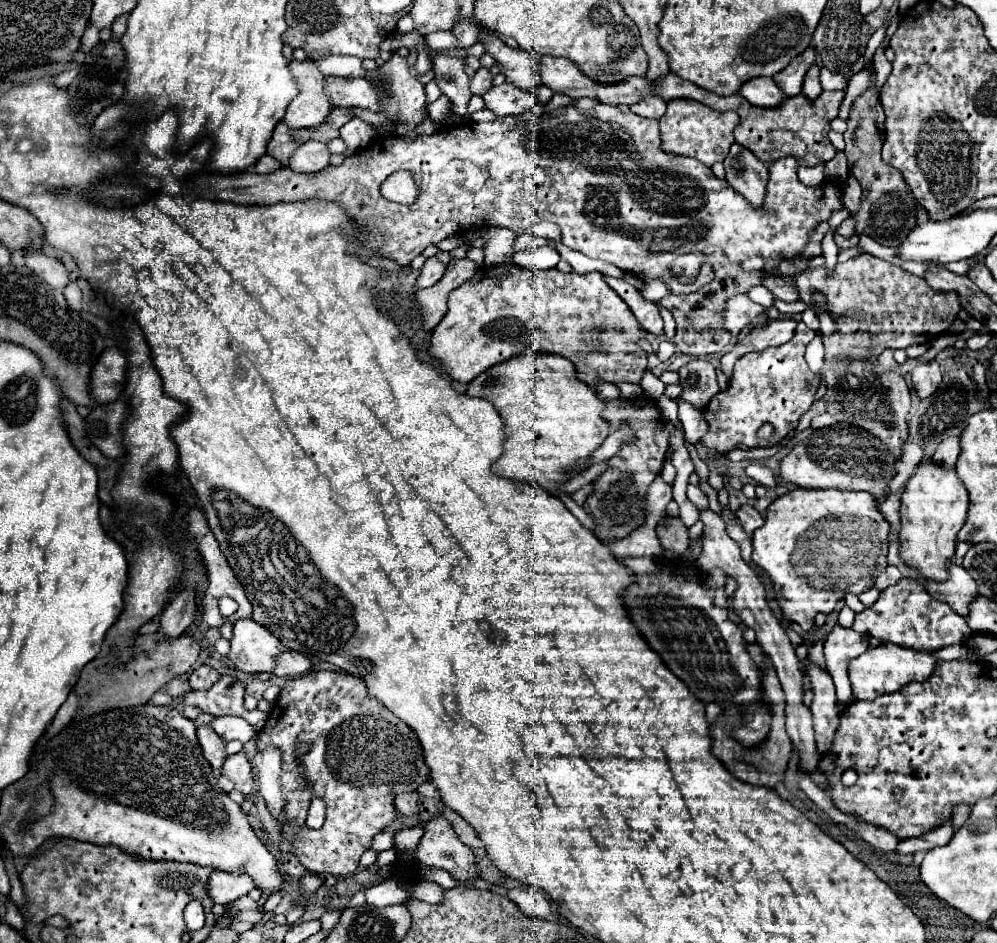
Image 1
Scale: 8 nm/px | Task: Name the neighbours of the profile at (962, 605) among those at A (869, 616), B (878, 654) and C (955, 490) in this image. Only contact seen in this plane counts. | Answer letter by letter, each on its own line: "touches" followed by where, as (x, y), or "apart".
A: touches (940, 601)
B: apart
C: touches (940, 581)

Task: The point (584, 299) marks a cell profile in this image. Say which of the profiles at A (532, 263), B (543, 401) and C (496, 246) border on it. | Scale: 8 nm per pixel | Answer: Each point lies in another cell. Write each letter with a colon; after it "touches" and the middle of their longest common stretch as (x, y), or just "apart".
A: touches (530, 268)
B: touches (542, 350)
C: touches (497, 264)

